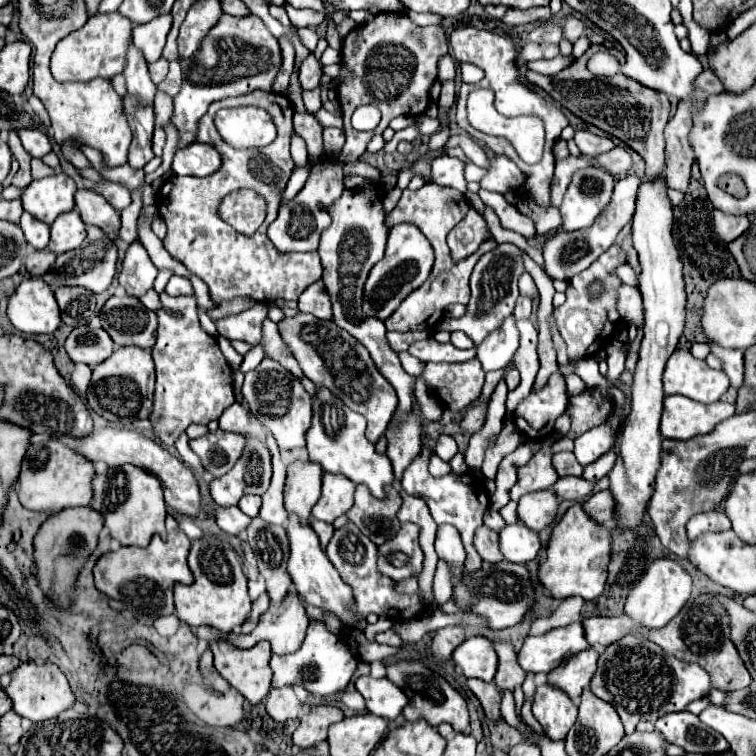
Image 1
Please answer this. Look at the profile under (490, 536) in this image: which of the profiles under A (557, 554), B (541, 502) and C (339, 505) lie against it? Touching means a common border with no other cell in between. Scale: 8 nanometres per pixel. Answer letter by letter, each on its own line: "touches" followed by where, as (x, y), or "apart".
A: apart
B: apart
C: apart

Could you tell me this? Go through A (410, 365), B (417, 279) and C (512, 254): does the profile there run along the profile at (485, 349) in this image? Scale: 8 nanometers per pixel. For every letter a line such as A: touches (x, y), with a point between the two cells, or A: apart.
A: apart
B: apart
C: touches (495, 330)

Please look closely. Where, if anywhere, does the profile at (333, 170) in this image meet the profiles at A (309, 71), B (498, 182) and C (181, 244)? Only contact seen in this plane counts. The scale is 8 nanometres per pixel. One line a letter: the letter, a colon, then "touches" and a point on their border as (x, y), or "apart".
A: apart
B: apart
C: touches (273, 243)

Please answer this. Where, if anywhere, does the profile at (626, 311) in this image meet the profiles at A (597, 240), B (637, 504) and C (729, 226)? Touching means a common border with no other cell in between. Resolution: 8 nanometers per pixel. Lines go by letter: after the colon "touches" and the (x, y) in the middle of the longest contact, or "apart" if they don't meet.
A: apart
B: touches (642, 302)
C: apart

